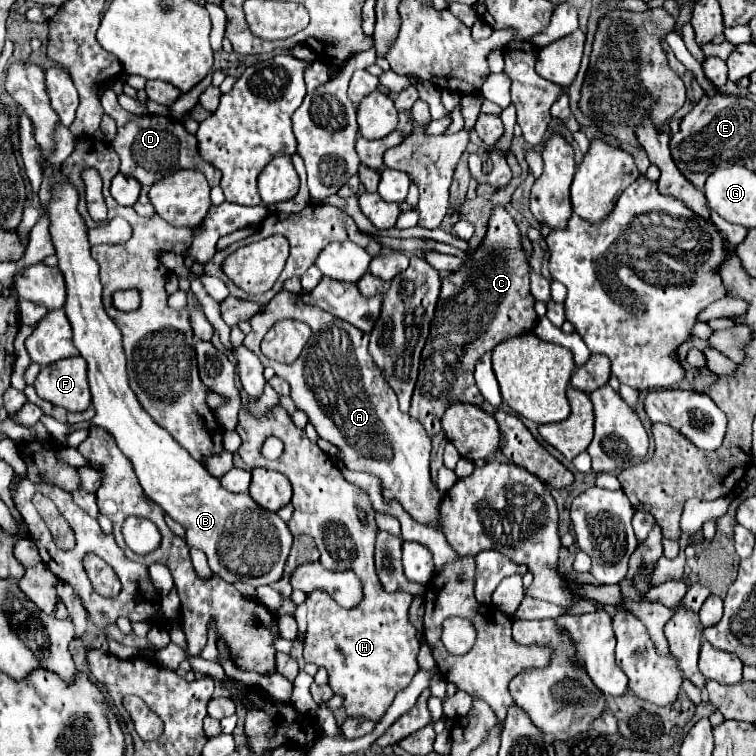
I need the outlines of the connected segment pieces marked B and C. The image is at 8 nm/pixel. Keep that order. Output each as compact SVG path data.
M61 173L55 175L53 201L49 203L51 237L57 249L57 267L67 285L65 313L73 327L73 343L87 361L87 375L91 395L95 397L95 417L91 423L109 431L119 449L133 463L135 475L143 491L163 507L167 515L185 527L187 545L201 549L211 565L211 571L227 583L245 581L253 587L271 585L283 573L293 535L285 521L271 511L259 507L247 493L231 493L221 487L219 479L195 461L187 449L173 441L173 437L159 427L139 405L135 393L127 383L125 353L121 347L121 331L113 325L101 303L99 265L93 261L87 243L87 227L77 213L77 191Z
M495 205L481 245L469 253L469 259L465 259L457 271L443 277L435 319L421 353L419 379L409 409L409 415L423 425L429 437L441 431L441 417L451 403L483 403L473 379L475 363L499 341L535 327L537 313L533 309L535 299L529 291L529 259L531 257L521 245L521 231L515 219L503 205Z

